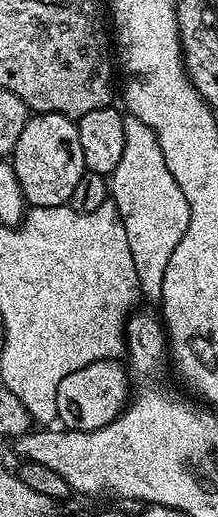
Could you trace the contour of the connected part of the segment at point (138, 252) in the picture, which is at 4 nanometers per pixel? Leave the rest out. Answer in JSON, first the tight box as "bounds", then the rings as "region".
{"bounds":[109,115,189,302],"region":[[[128,115],[123,125],[125,150],[121,154],[121,162],[117,162],[117,170],[110,174],[109,196],[121,214],[125,238],[129,238],[142,299],[155,302],[159,300],[169,257],[173,250],[177,250],[177,242],[185,238],[185,226],[189,226],[189,202],[185,202],[181,186],[177,186],[173,174],[169,174],[169,166],[165,166],[165,154],[161,154],[153,129],[133,115]]]}

